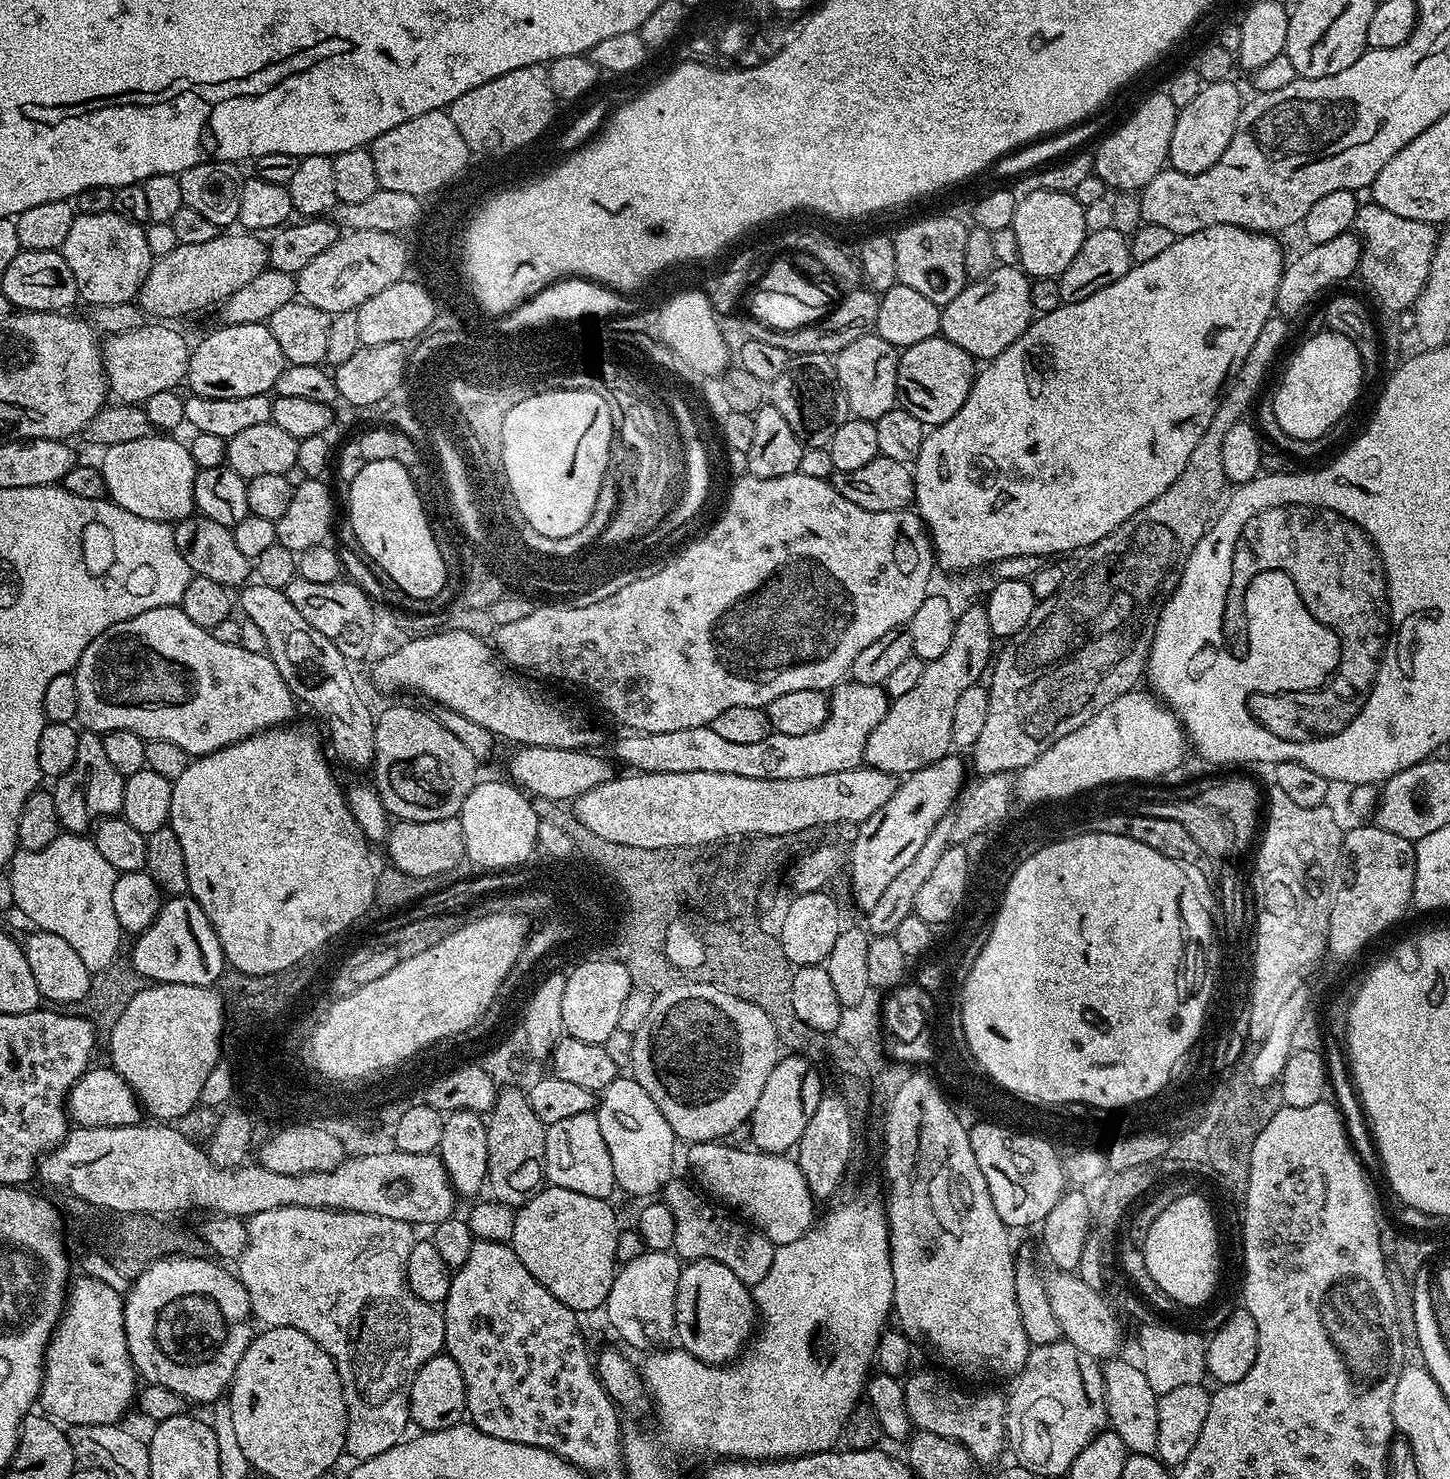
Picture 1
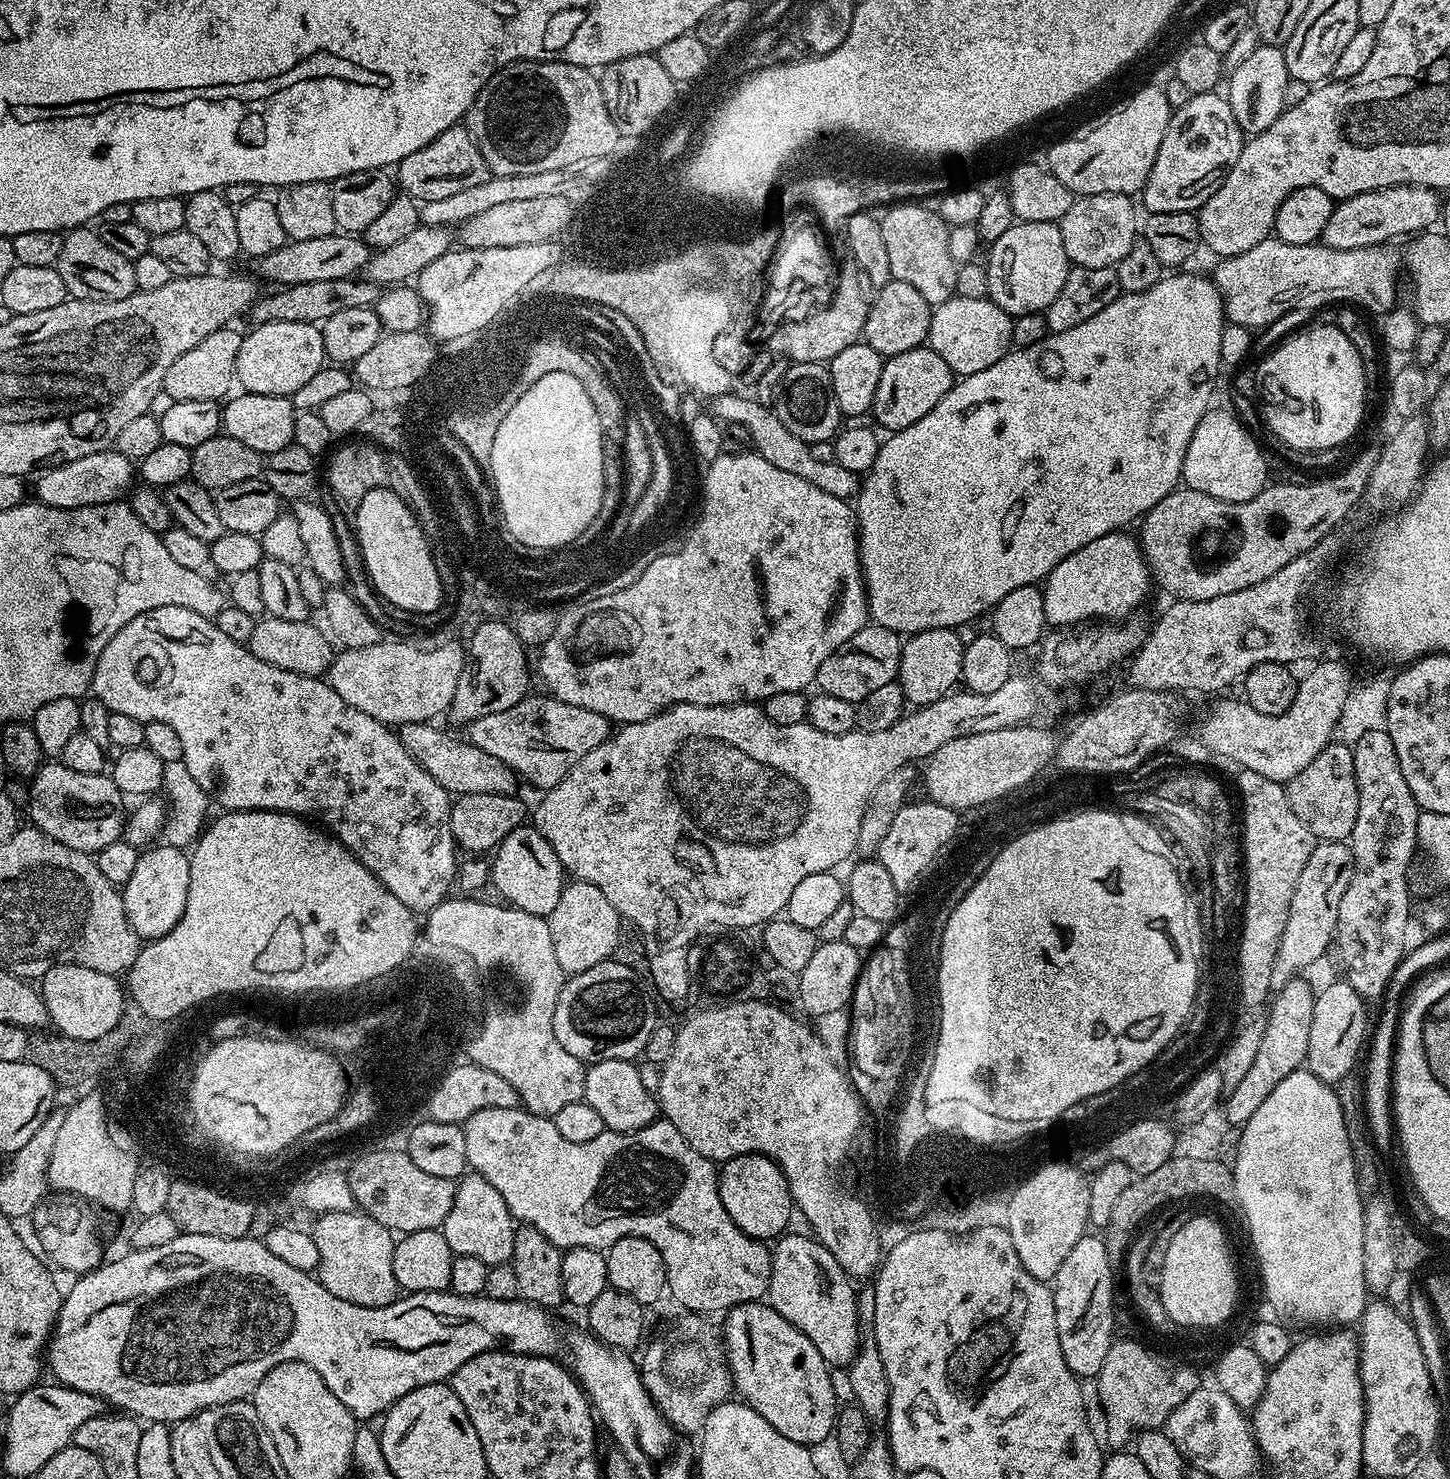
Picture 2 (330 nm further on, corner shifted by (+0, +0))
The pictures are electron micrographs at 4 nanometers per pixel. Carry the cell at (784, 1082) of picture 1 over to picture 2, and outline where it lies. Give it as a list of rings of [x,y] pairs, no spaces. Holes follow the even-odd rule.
[[[760,1152],[735,1156],[733,1160],[723,1161],[718,1175],[722,1206],[726,1206],[726,1214],[734,1218],[738,1230],[765,1242],[775,1241],[789,1231],[788,1223],[794,1217],[792,1192],[788,1188],[788,1179],[770,1157]]]

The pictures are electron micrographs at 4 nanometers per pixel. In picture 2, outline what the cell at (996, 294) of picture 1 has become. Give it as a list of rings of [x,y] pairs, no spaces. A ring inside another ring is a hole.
[[[955,295],[933,307],[926,344],[938,354],[938,358],[942,358],[942,362],[946,362],[946,366],[950,366],[953,374],[963,378],[978,374],[978,370],[986,370],[986,366],[994,366],[998,358],[1008,355],[1013,347],[1013,321],[1013,317],[990,299]]]

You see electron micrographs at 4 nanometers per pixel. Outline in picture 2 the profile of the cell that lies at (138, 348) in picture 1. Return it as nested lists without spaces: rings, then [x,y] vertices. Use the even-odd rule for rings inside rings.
[[[229,326],[214,330],[214,334],[202,338],[202,342],[198,342],[198,346],[186,350],[186,354],[182,354],[173,362],[170,370],[166,370],[166,378],[162,389],[163,395],[165,397],[168,395],[169,401],[214,400],[220,402],[233,391],[231,388],[232,384],[234,388],[234,381],[236,380],[238,350],[244,341],[244,336],[241,333],[236,333],[234,329],[235,327]]]

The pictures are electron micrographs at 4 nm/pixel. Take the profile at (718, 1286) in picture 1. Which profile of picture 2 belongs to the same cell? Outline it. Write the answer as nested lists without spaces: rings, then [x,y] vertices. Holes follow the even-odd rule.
[[[766,1302],[739,1304],[729,1309],[725,1319],[724,1328],[722,1324],[724,1355],[728,1357],[728,1369],[732,1371],[732,1382],[738,1396],[740,1392],[739,1399],[758,1410],[758,1414],[762,1414],[762,1418],[766,1418],[766,1422],[770,1422],[778,1434],[786,1434],[790,1442],[813,1446],[822,1443],[827,1436],[829,1439],[836,1426],[838,1403],[836,1392],[832,1389],[833,1373],[822,1354],[818,1354],[814,1342],[810,1342],[802,1330],[786,1321]]]

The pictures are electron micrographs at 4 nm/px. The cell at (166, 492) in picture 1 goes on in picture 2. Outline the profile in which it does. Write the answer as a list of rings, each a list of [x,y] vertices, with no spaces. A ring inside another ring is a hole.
[[[105,450],[86,454],[86,458],[69,460],[63,464],[48,466],[39,473],[36,480],[35,499],[51,508],[81,508],[99,504],[115,504],[120,496],[133,487],[134,461],[121,452]]]

